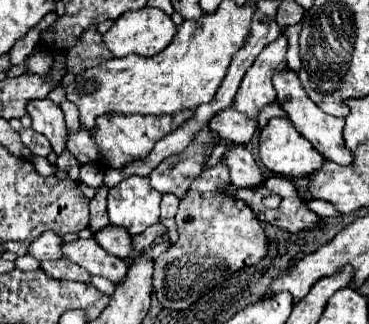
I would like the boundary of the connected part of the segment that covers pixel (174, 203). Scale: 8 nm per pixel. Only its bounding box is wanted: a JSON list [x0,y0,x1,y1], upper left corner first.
[160,195,178,219]

